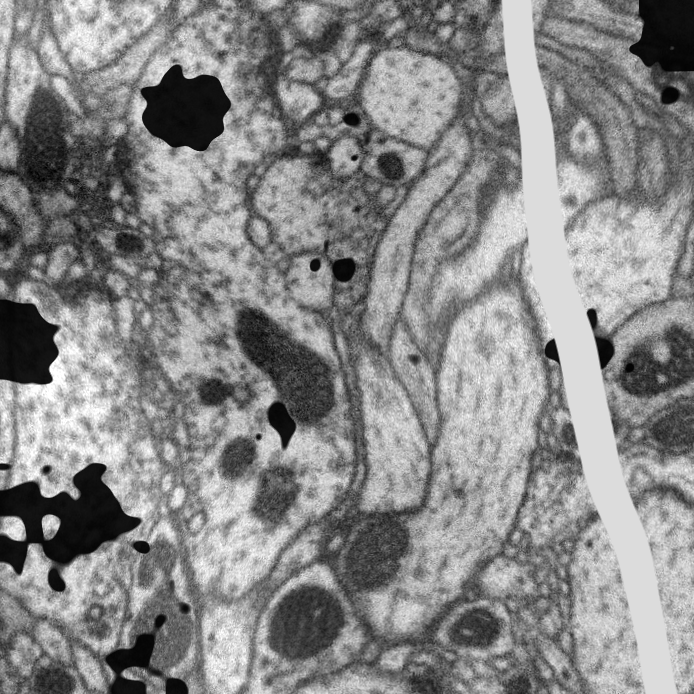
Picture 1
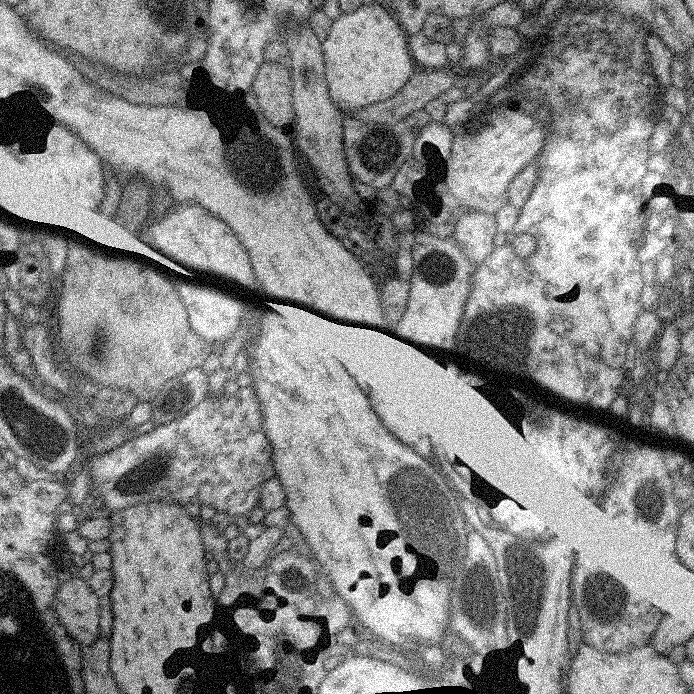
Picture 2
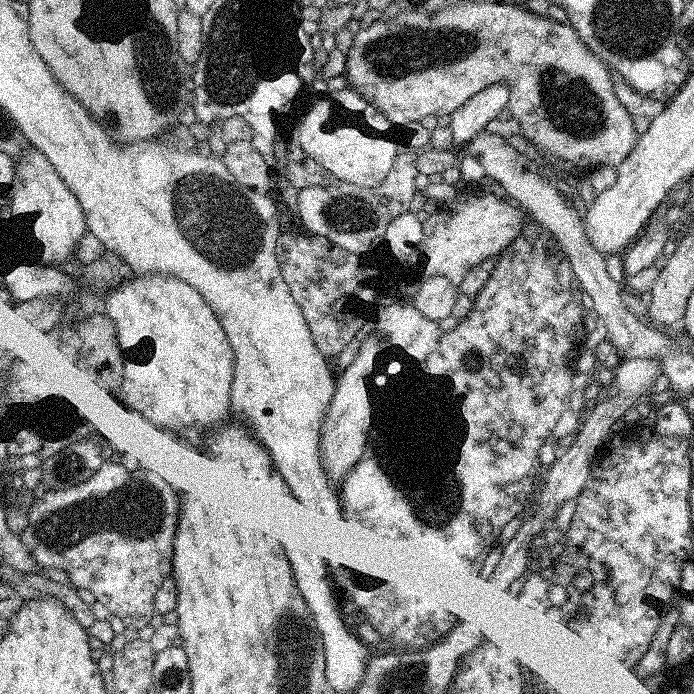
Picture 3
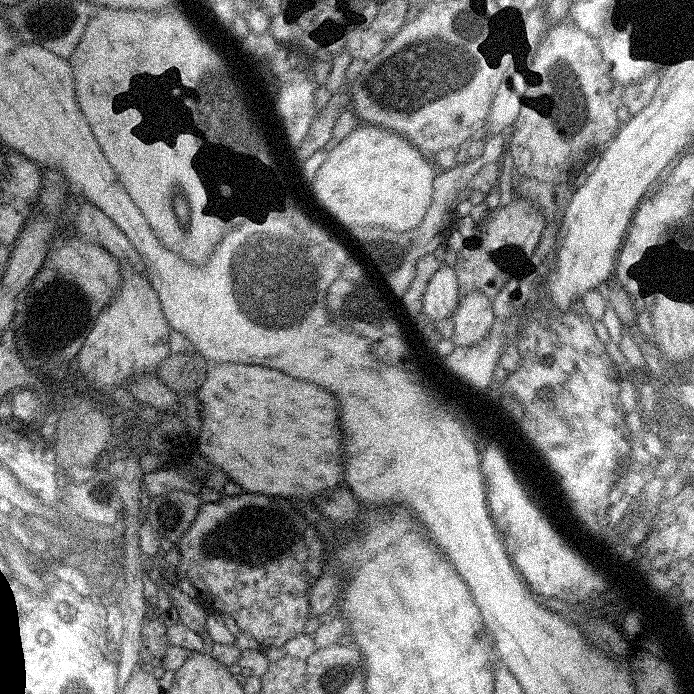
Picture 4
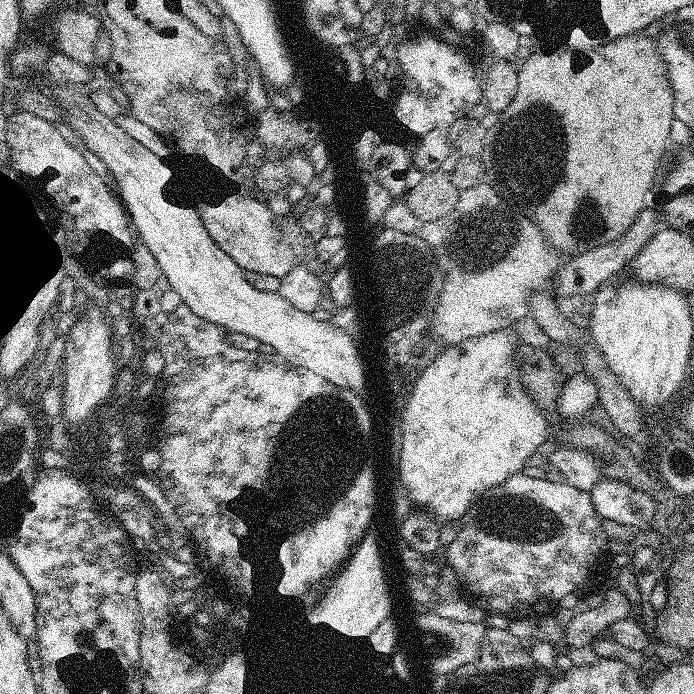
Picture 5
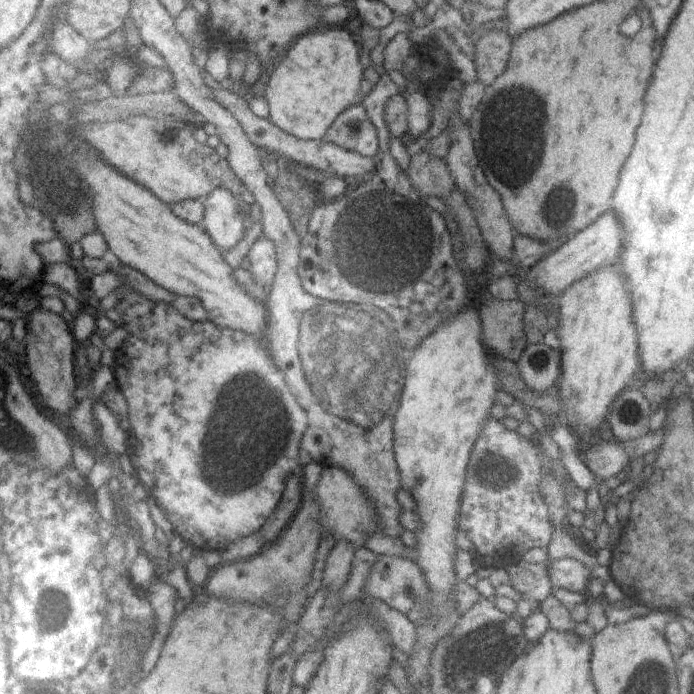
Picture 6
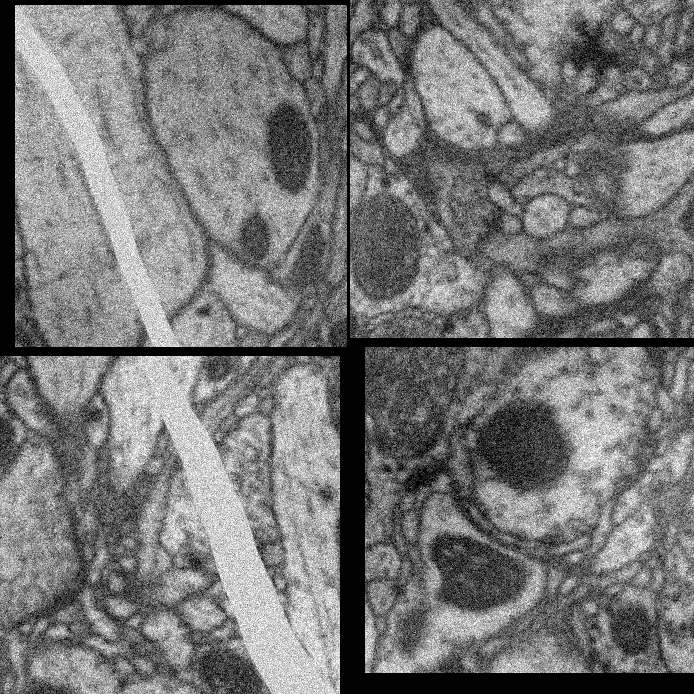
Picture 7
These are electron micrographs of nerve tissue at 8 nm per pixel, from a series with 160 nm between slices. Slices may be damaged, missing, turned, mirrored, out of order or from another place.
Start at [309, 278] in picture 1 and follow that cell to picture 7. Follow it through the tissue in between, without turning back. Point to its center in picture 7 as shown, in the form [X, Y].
[546, 216]

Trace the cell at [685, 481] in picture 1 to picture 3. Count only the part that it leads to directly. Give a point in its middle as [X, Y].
[116, 533]

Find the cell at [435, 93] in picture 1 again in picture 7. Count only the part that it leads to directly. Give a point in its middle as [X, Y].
[459, 100]

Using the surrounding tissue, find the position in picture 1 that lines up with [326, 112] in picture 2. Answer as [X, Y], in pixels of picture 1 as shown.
[443, 133]

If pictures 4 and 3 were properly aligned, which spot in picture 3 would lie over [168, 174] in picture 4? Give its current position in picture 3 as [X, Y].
[107, 110]

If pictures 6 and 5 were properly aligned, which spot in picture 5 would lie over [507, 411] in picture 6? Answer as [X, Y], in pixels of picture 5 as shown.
[526, 458]

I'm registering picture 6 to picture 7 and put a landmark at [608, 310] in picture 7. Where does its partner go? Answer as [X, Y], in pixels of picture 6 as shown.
[168, 299]

